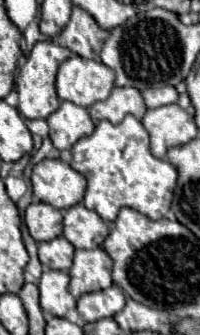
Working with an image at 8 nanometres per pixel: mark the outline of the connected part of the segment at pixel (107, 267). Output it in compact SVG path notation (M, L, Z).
M77 249L73 265L69 269L69 293L77 299L83 293L107 289L111 281L111 257L101 249Z

